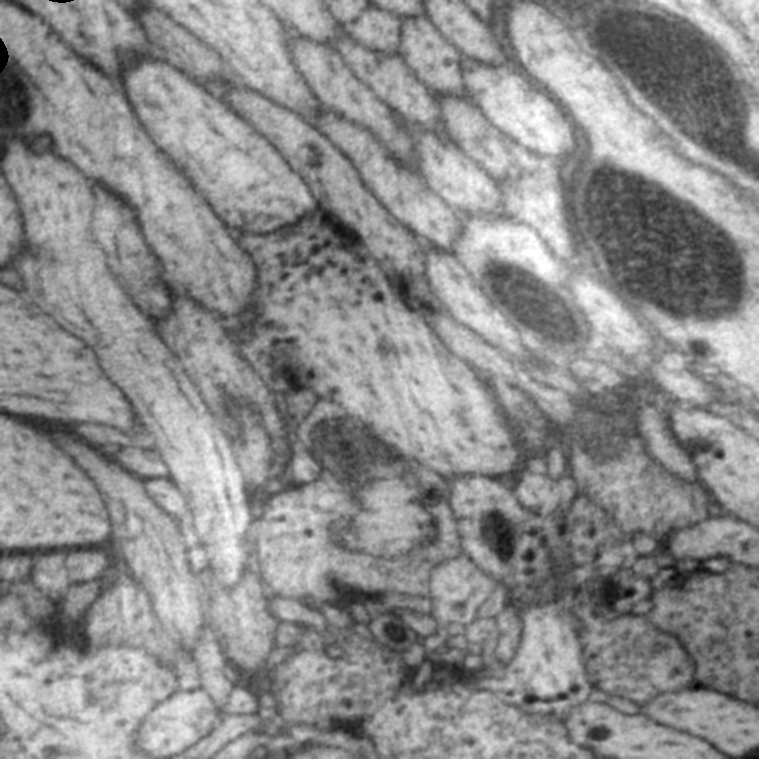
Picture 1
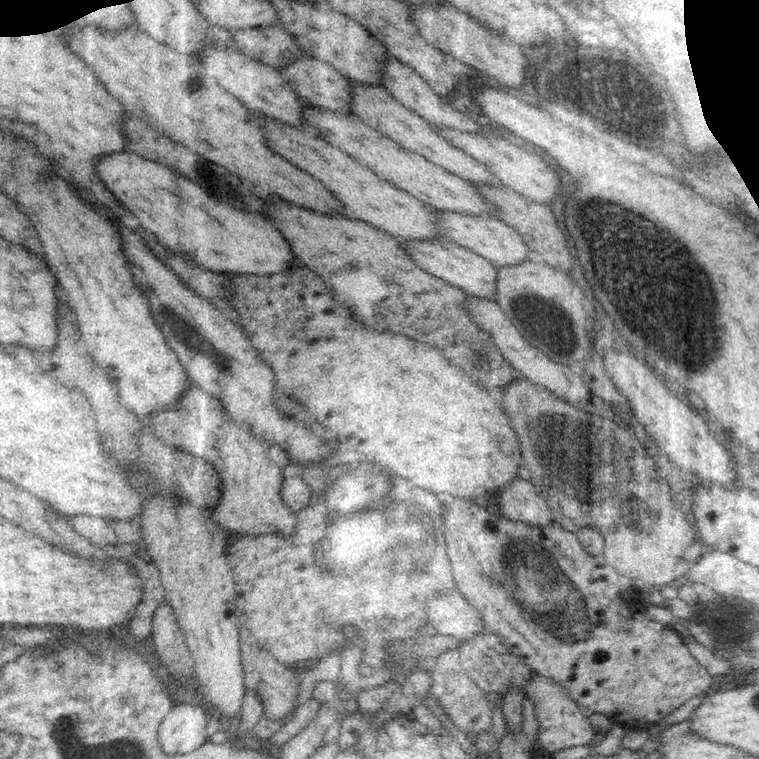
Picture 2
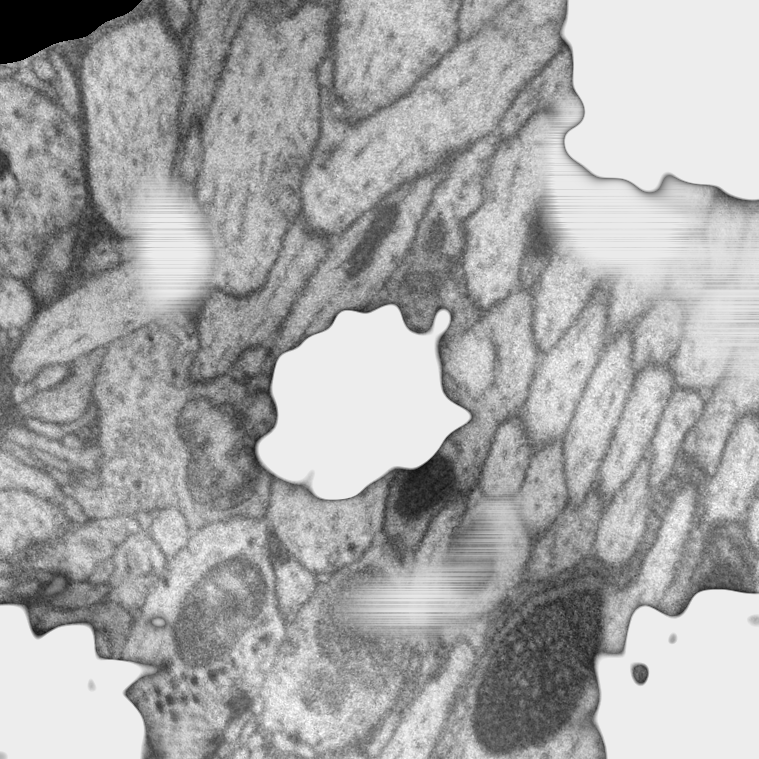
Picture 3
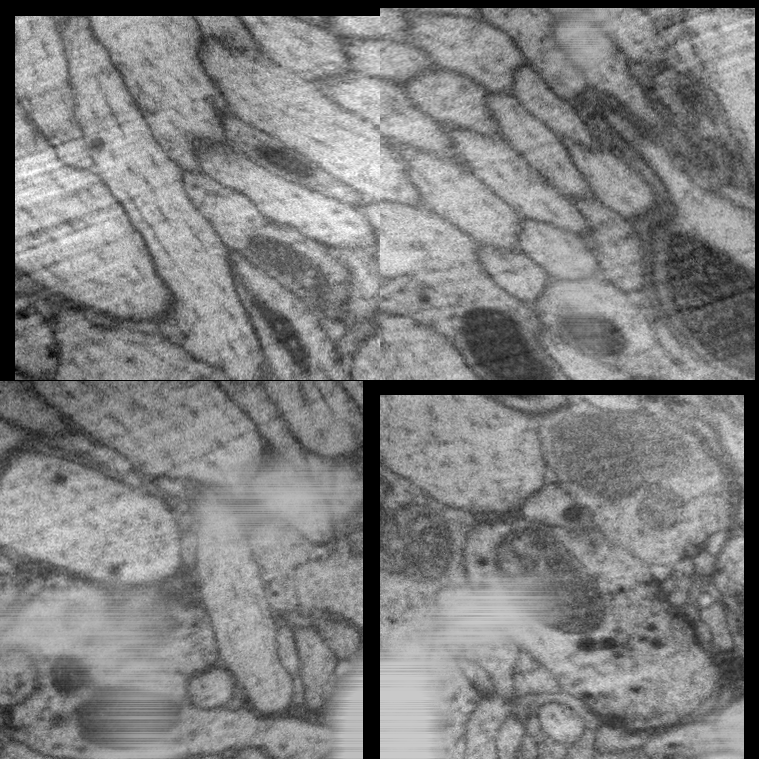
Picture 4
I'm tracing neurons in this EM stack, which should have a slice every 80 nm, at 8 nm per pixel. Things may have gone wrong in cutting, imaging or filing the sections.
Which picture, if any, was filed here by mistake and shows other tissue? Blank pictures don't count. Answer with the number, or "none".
none

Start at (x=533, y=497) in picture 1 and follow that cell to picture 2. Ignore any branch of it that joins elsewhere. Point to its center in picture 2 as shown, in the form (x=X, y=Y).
(x=523, y=501)

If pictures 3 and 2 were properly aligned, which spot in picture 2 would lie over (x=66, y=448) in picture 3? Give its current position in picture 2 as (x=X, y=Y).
(x=337, y=697)

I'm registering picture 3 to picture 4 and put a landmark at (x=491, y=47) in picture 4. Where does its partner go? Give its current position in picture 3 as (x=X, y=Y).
(x=710, y=368)

